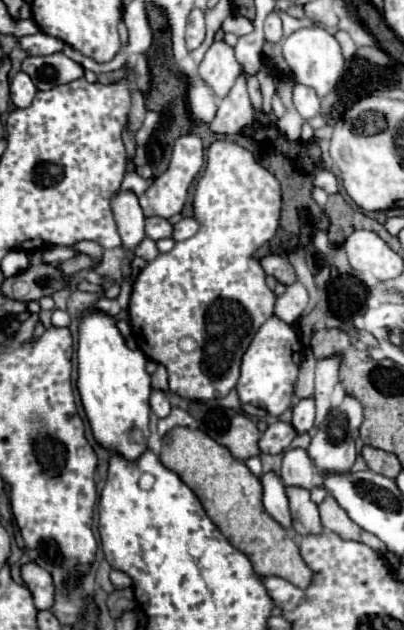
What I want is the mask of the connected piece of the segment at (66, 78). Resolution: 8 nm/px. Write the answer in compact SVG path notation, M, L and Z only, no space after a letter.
M63 52L49 56L29 56L23 62L23 72L27 72L39 90L51 90L59 84L69 84L83 78L83 66L73 62Z

